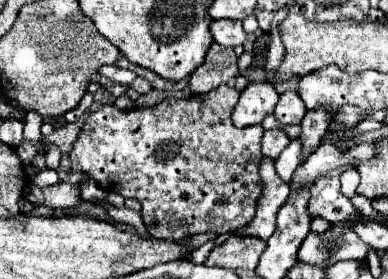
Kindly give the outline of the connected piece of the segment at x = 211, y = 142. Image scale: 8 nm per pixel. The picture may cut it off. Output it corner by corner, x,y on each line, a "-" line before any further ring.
221,85
209,93
203,93
203,95
193,95
189,99
165,99
161,101
159,105
155,107
135,107
135,109
127,109
127,111
121,111
117,109
115,105
103,105
99,107
97,111
93,111
85,125
81,127
75,143
73,143
73,149
71,149
71,175
59,183
59,185
53,185
53,187
45,187
45,189
39,189
37,185
29,185
29,193
27,193
27,199
31,203
43,203
45,207
73,207
77,203
77,197
79,197
79,173
85,171
89,173
95,183
105,189
105,191
113,191
113,193
119,193
123,195
125,199
137,199
141,205
143,205
143,211
141,211
141,217
143,217
143,223
147,225
149,233
155,237
155,239
171,239
171,241
181,241
189,235
197,235
197,233
229,233
229,231
237,231
241,229
241,225
247,225
251,219
253,219
253,213
255,213
255,201
261,193
261,187
257,185
257,165
261,161
261,135
263,135
263,127
261,125
251,125
251,127
235,127
233,121
231,121
231,109
237,105
237,99
239,99
239,93
235,89
229,89
227,85

